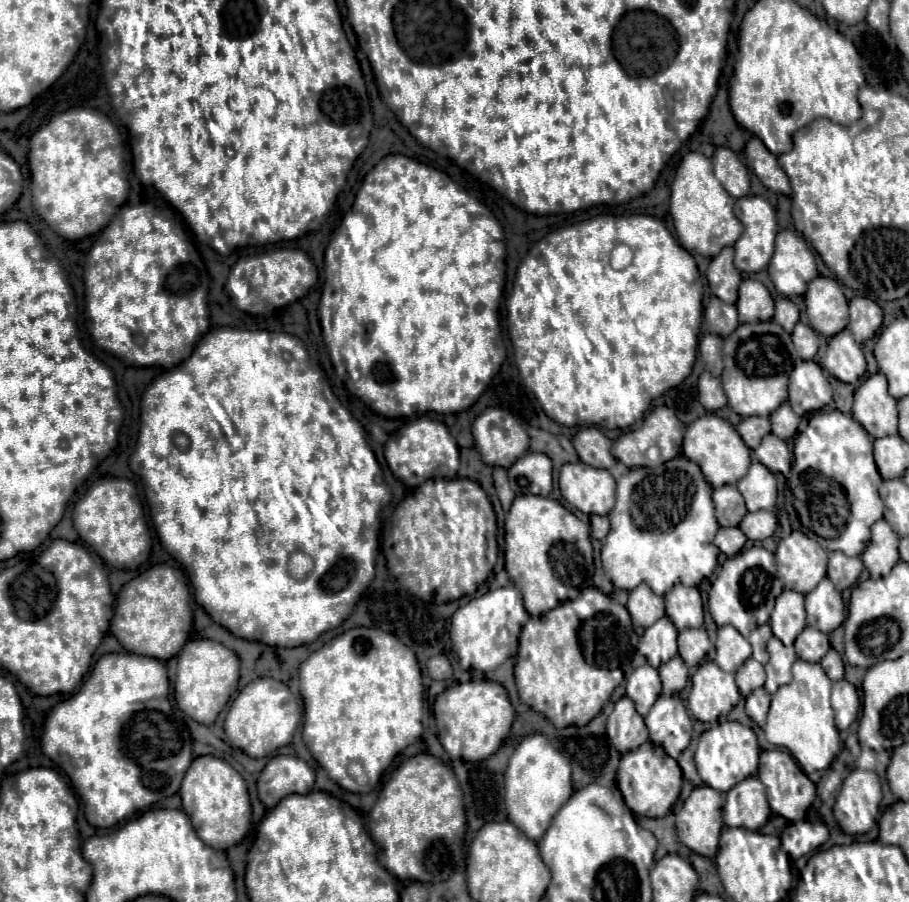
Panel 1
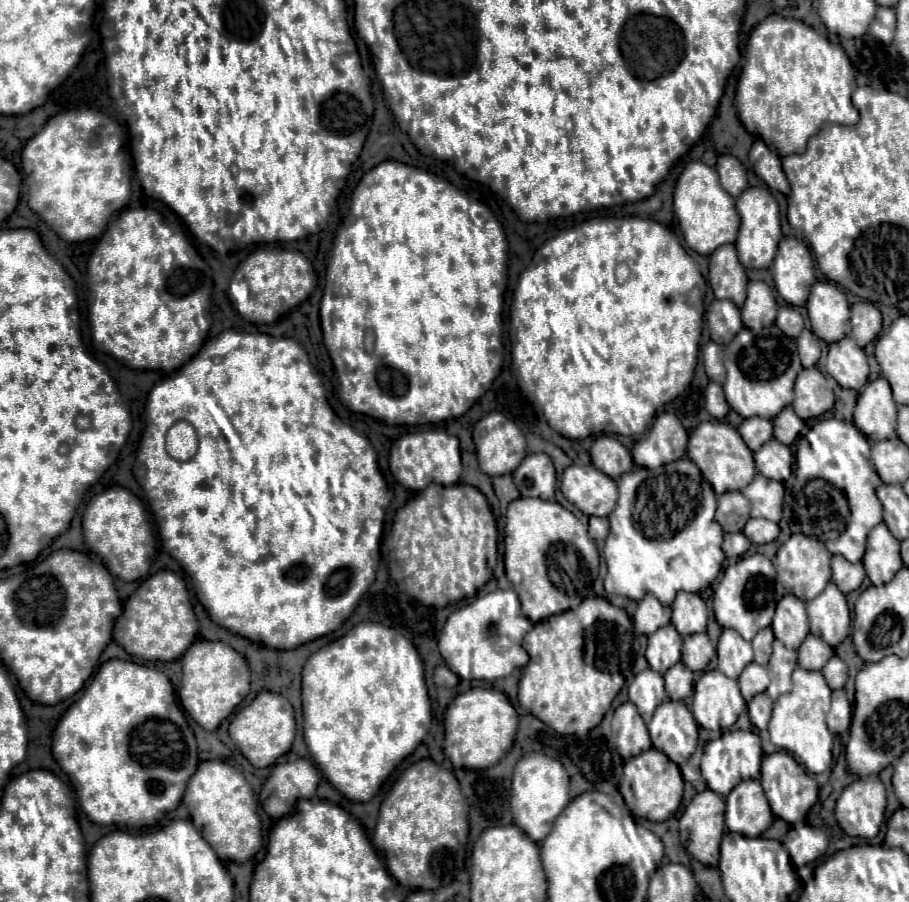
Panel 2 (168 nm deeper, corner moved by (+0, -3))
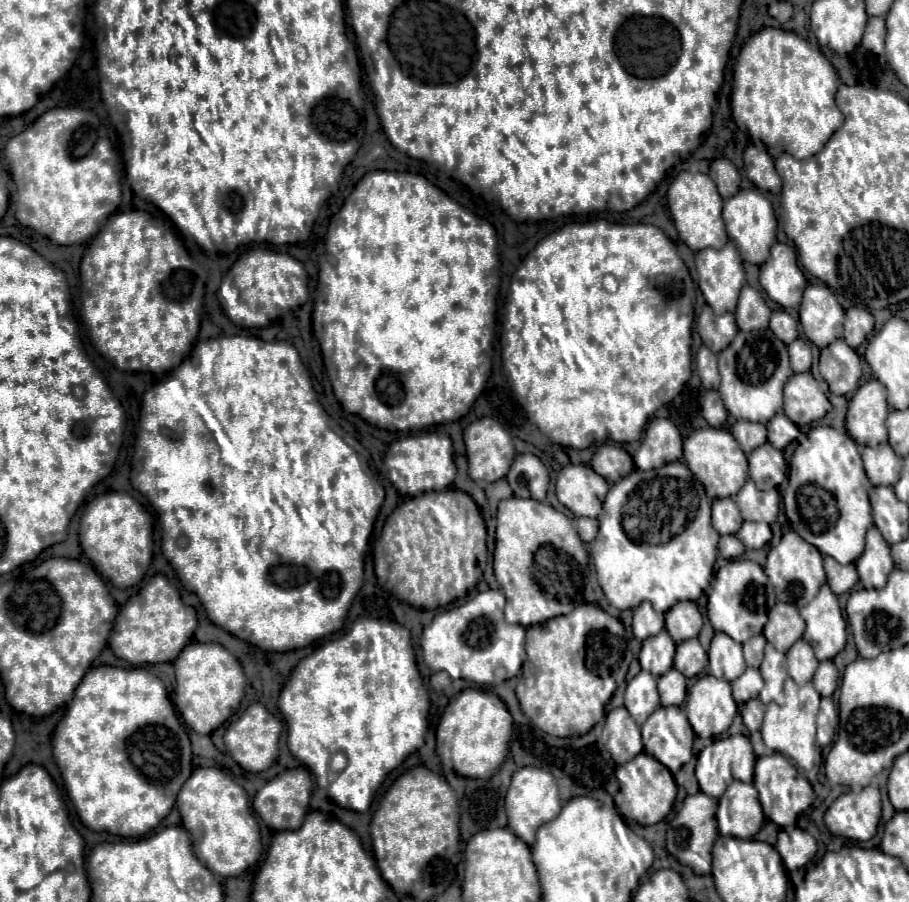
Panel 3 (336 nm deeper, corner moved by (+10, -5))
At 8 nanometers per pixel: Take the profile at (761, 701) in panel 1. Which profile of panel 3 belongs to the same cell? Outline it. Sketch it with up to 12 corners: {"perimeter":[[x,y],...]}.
{"perimeter":[[752,698],[742,708],[748,730],[758,730],[766,706]]}

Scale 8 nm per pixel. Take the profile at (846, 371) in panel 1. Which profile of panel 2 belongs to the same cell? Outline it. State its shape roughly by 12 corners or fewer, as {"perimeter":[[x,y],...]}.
{"perimeter":[[850,336],[830,344],[826,370],[842,388],[860,390],[870,374]]}

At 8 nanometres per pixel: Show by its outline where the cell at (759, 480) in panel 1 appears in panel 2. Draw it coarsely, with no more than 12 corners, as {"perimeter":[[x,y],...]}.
{"perimeter":[[756,474],[742,494],[750,516],[780,520],[784,486]]}

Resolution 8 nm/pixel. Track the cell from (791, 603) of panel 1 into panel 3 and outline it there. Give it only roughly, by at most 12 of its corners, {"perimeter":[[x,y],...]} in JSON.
{"perimeter":[[778,602],[768,612],[764,636],[786,652],[802,638],[796,606]]}

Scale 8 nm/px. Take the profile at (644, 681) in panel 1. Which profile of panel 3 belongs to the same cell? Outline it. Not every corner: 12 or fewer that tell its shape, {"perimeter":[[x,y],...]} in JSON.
{"perimeter":[[642,670],[624,706],[638,726],[660,706],[656,680]]}

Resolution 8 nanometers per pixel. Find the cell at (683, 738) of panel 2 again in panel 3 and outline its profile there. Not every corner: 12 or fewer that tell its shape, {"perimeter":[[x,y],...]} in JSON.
{"perimeter":[[678,706],[642,726],[644,752],[676,772],[692,758],[694,730]]}

